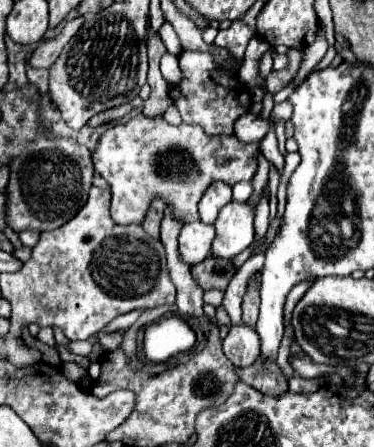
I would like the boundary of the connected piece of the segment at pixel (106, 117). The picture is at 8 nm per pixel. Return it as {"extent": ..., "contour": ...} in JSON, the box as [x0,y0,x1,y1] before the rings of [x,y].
{"extent":[87,105,131,127],"contour":[[[129,105],[113,107],[113,109],[107,109],[107,111],[103,111],[103,113],[97,113],[95,117],[91,117],[87,125],[89,125],[89,127],[99,127],[99,125],[103,125],[103,123],[111,123],[111,121],[115,121],[115,119],[121,119],[121,117],[125,117],[129,111],[131,111],[131,107],[129,107]]]}

